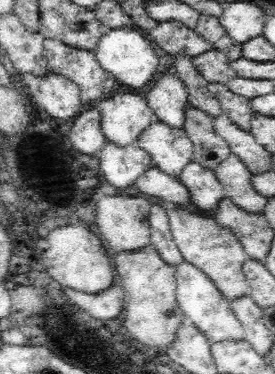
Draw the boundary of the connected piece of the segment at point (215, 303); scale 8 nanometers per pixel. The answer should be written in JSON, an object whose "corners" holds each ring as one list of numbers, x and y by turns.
{"corners":[[182,261,175,266,177,279,177,304,183,315,198,329,210,343,245,339,245,333,240,321,234,315,229,301,222,295,214,282,197,266,188,261]]}

